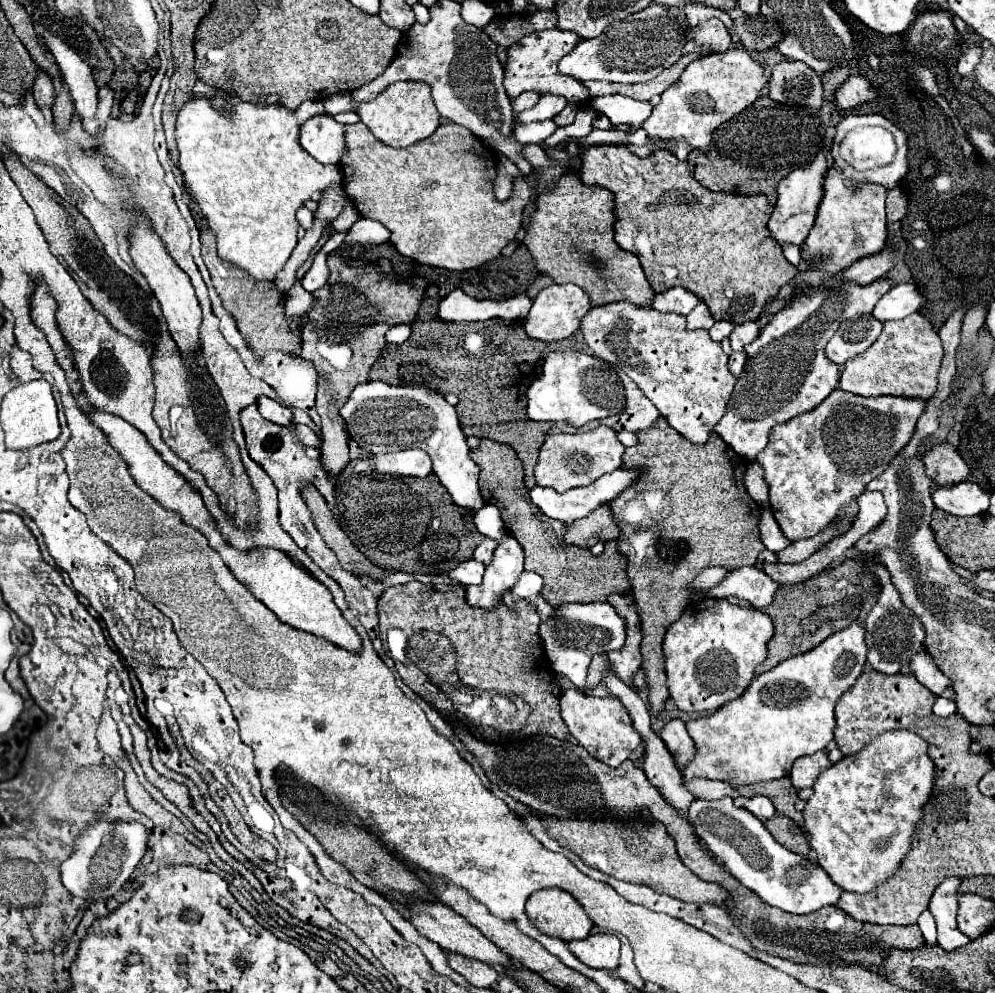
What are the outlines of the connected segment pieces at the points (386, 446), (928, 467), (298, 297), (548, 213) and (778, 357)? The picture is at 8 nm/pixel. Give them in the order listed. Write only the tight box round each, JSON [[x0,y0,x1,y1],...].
[[341,381,483,509],[923,441,969,485],[285,281,317,339],[523,171,655,307],[715,279,893,461]]

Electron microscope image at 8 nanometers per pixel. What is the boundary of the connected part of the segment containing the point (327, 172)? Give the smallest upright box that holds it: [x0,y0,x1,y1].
[175,97,343,281]

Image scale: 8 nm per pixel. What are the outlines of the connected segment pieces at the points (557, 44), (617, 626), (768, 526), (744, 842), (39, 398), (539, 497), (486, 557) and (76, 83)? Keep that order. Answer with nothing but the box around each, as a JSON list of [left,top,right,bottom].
[[503,27,589,103],[539,603,627,697],[759,511,791,551],[687,797,843,913],[1,379,61,449],[531,469,637,523],[475,537,497,563],[45,31,97,133]]

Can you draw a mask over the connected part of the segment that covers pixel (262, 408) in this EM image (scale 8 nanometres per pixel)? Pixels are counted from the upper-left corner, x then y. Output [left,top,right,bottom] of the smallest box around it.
[257,395,291,425]

